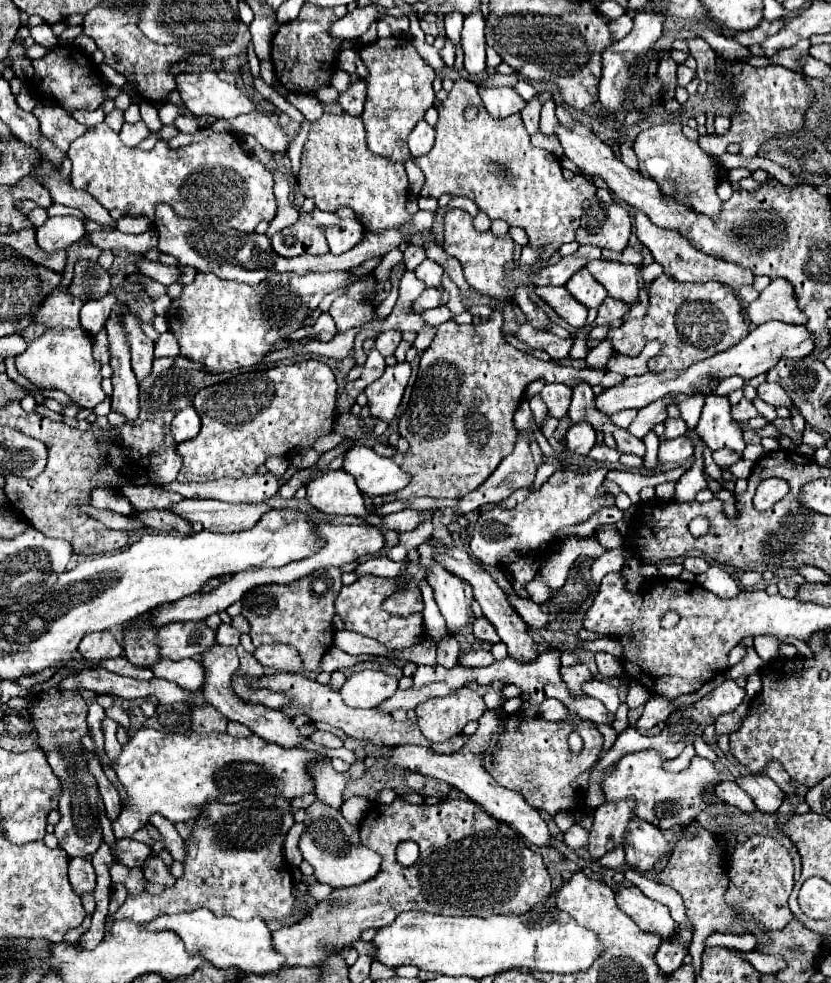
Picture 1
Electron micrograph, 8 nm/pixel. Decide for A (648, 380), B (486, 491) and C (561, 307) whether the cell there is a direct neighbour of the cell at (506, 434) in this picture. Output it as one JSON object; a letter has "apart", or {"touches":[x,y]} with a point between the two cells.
{"A":{"touches":[615,384]},"B":{"touches":[494,471]},"C":"apart"}

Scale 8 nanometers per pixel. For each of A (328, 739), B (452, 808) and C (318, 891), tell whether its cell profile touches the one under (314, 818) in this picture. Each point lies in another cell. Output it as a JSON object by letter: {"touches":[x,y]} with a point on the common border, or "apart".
{"A":"apart","B":{"touches":[372,850]},"C":{"touches":[325,883]}}

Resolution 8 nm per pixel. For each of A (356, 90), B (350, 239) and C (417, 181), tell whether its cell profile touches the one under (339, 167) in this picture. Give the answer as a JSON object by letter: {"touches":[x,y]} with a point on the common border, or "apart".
{"A":{"touches":[353,115]},"B":{"touches":[361,223]},"C":{"touches":[408,179]}}

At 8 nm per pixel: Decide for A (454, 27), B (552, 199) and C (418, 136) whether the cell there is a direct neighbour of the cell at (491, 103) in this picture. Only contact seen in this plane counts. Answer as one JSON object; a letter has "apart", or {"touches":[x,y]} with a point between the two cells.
{"A":"apart","B":{"touches":[488,111]},"C":"apart"}

